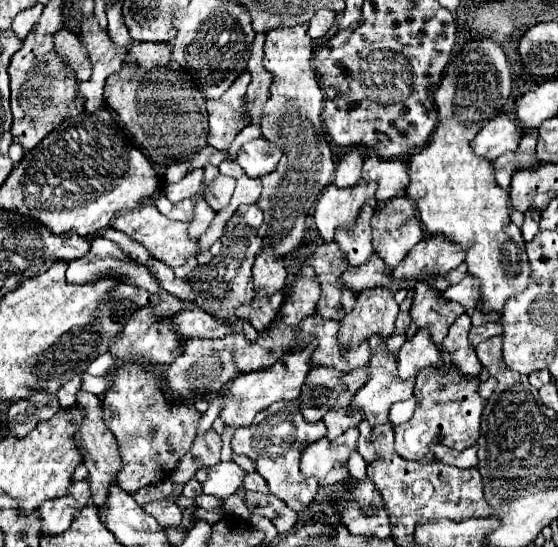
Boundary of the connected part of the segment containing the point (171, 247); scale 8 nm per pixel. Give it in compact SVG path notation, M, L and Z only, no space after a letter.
M140 205L134 211L124 211L124 213L116 215L112 227L118 231L124 231L128 237L142 243L150 251L152 257L164 261L170 267L180 267L186 263L188 257L198 253L198 243L188 237L190 225L184 221L172 221L172 219L160 215L160 211L154 205Z

